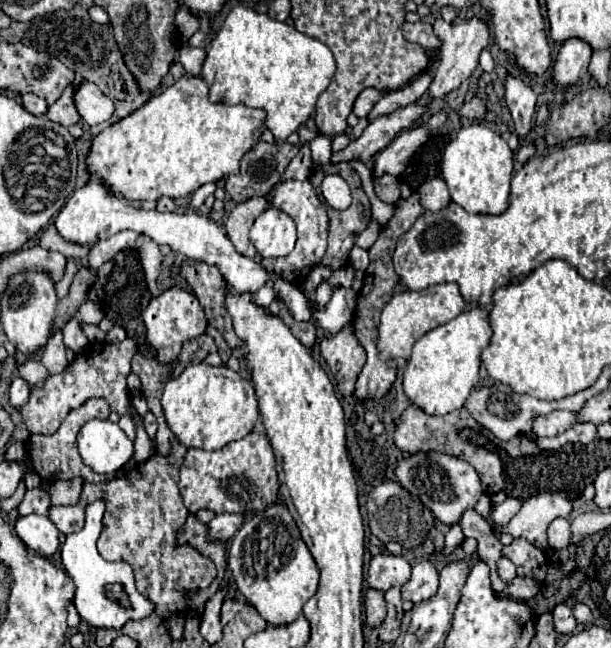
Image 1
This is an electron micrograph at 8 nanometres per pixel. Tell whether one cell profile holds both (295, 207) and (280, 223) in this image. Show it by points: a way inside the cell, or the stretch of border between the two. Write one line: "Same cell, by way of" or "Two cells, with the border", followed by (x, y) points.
Two cells, with the border (259, 259), (287, 257), (294, 250), (297, 241), (297, 226), (292, 217), (284, 213), (284, 211), (271, 206)

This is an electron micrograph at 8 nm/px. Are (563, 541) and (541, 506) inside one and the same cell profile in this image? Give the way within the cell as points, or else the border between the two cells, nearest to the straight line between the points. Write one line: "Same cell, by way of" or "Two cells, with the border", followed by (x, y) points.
Two cells, with the border (550, 551), (547, 542), (548, 527), (550, 526), (550, 523), (554, 521), (554, 519), (557, 519), (558, 517), (565, 517)

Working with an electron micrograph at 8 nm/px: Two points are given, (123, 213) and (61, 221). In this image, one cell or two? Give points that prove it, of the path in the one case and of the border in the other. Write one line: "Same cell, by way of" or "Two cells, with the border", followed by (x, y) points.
Same cell, by way of (63, 223)

